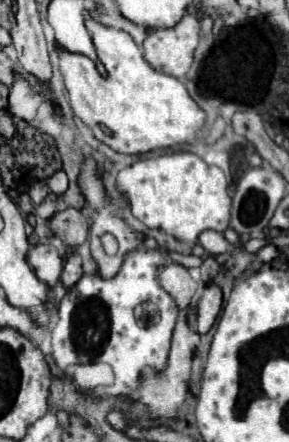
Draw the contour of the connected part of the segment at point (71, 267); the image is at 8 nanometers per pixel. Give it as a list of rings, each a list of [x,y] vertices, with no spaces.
[[[72,253],[68,259],[66,259],[66,265],[64,265],[64,271],[62,271],[62,285],[66,289],[72,289],[72,285],[76,285],[76,281],[82,277],[82,259],[78,253]]]

